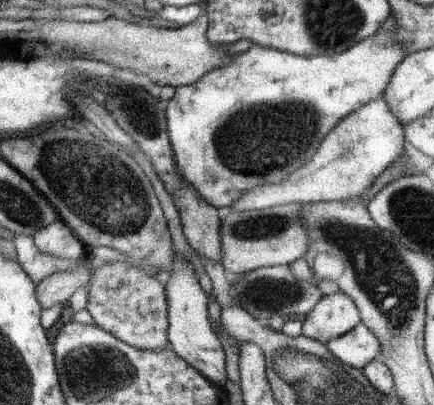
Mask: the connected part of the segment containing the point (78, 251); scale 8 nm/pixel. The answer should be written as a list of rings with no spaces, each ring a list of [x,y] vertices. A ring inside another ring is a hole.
[[[61,219],[39,229],[34,235],[34,243],[41,253],[64,259],[79,259],[88,250],[88,246]]]

